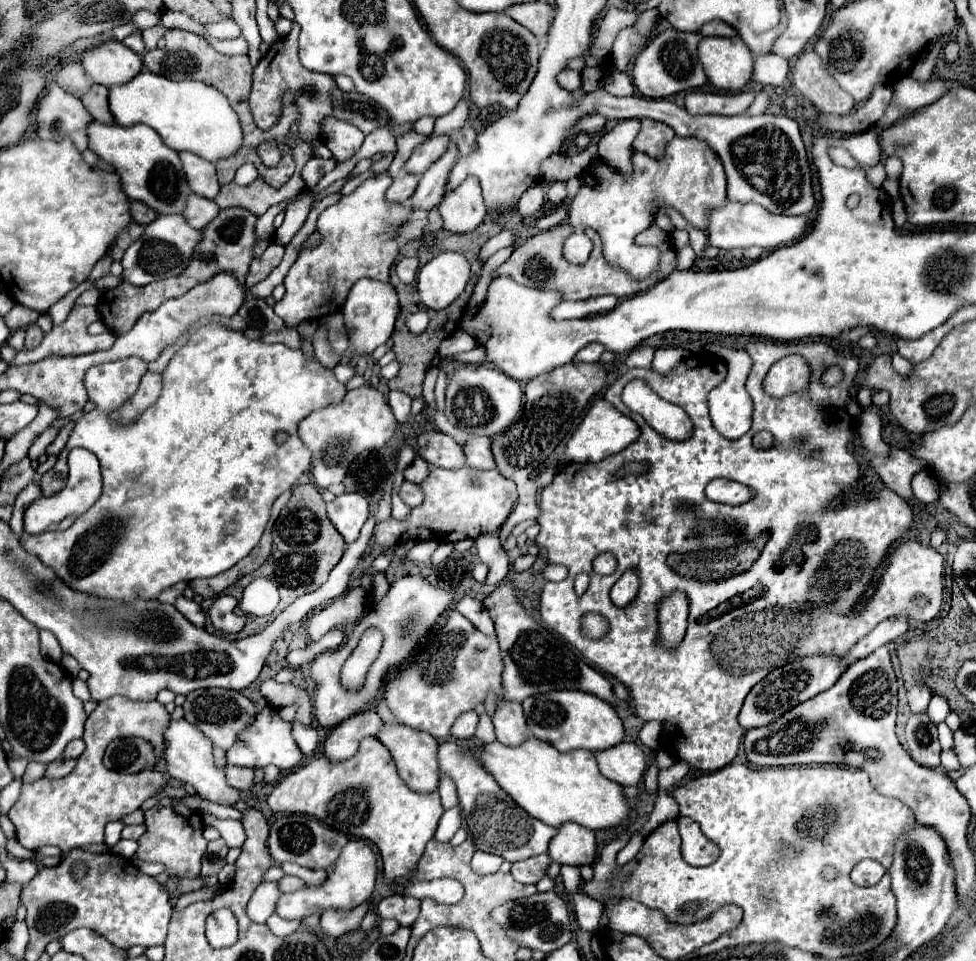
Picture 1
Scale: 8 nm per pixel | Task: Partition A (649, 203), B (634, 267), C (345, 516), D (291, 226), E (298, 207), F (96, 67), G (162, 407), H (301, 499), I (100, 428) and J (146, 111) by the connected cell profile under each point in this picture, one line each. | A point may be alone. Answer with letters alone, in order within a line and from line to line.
A B
C
D E
F
G I
H
J

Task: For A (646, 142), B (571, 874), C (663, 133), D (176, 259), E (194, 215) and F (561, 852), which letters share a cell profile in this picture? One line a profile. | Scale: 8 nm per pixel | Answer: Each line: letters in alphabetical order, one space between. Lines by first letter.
A C
B
D
E
F

